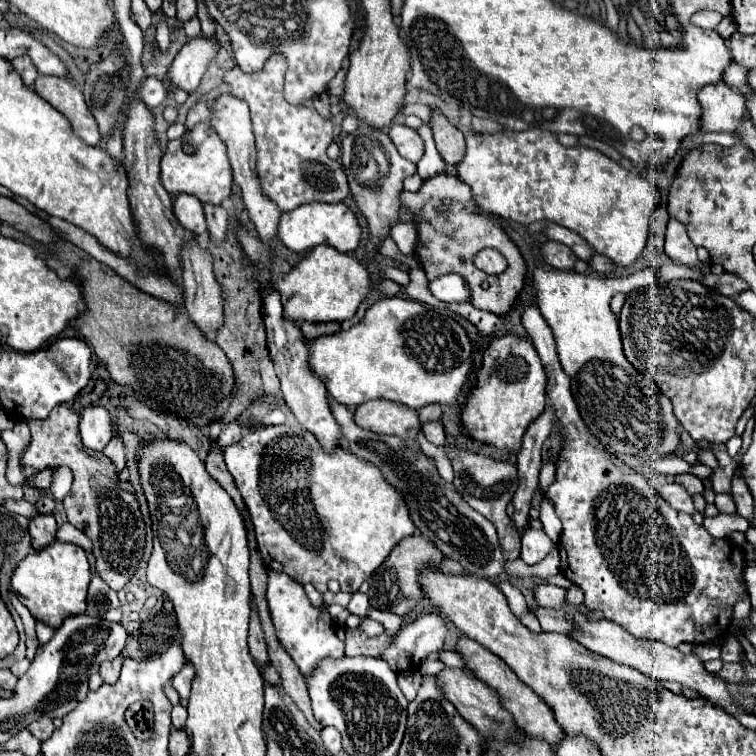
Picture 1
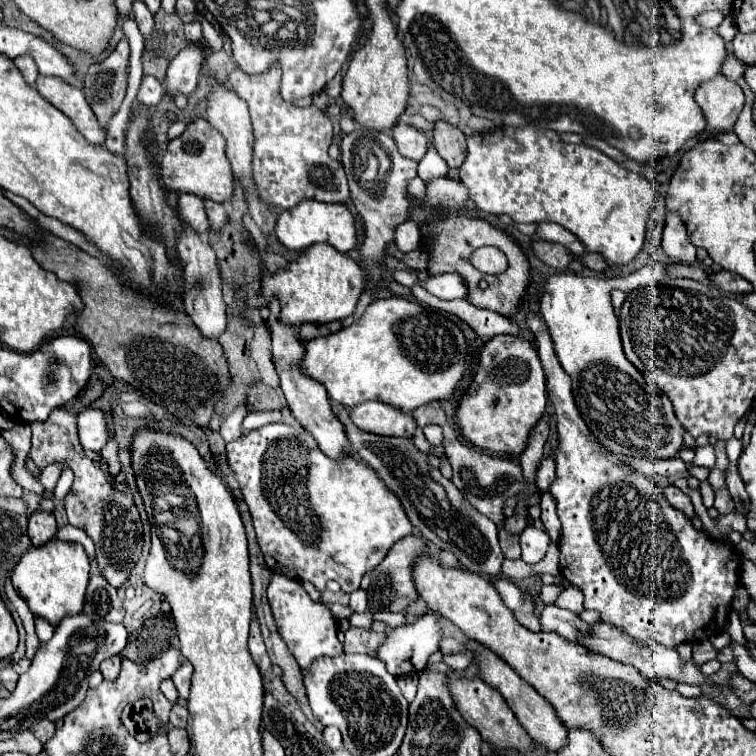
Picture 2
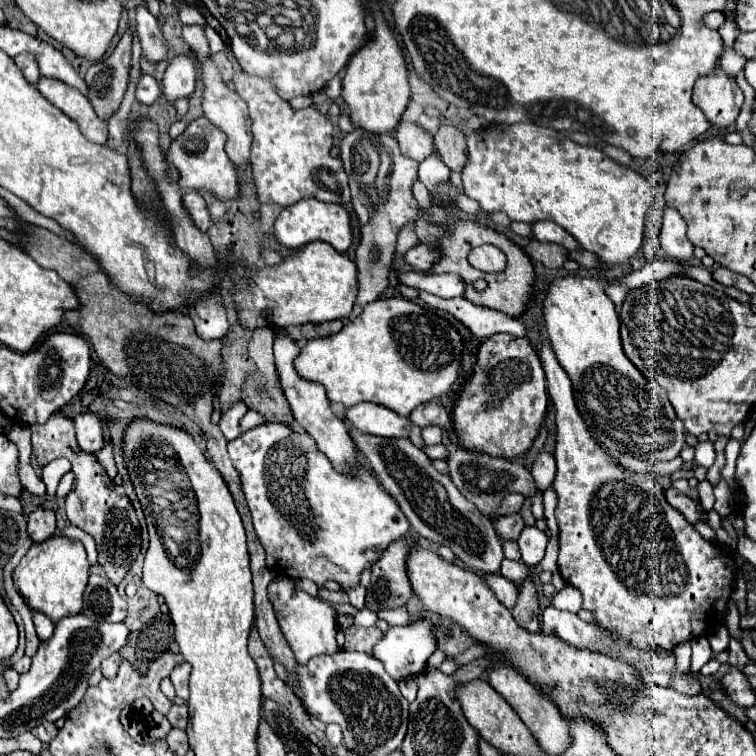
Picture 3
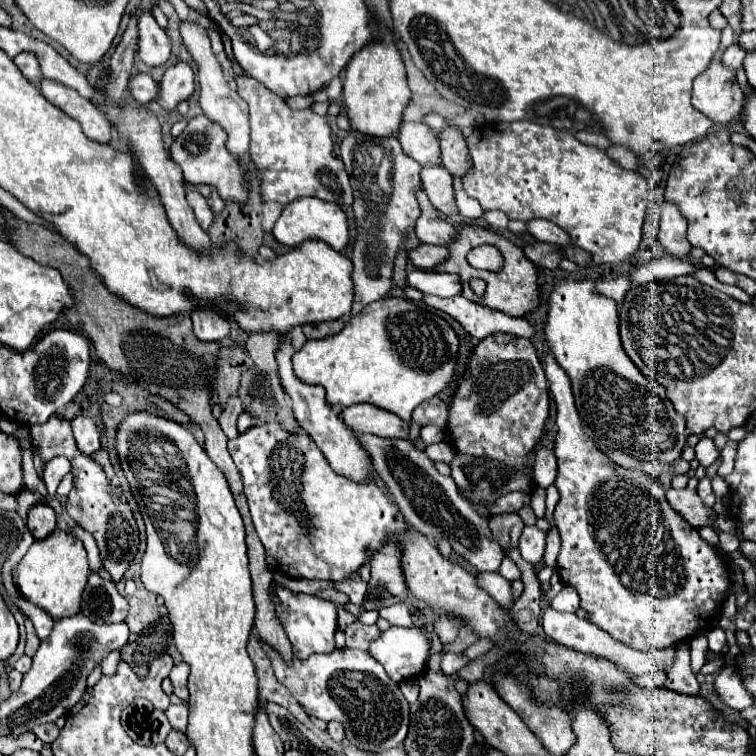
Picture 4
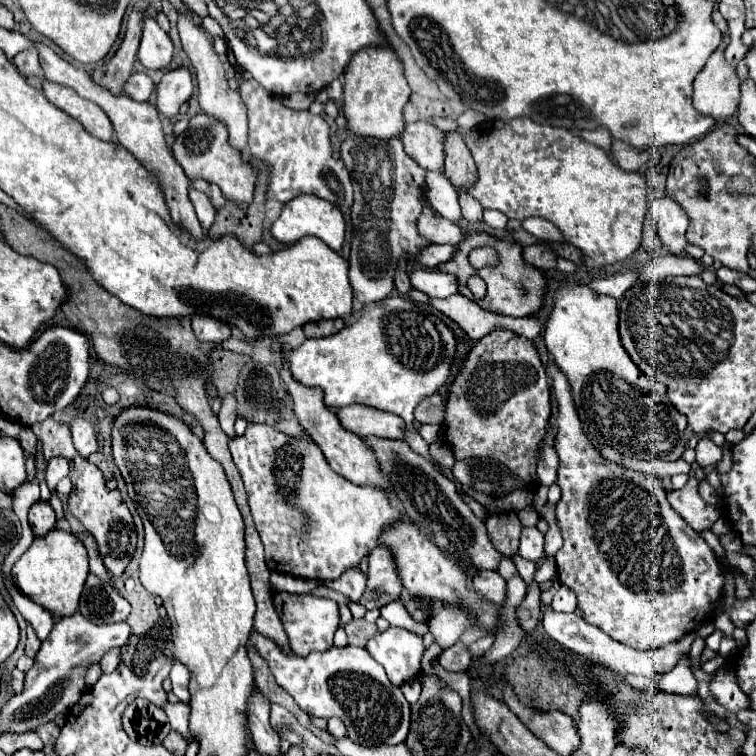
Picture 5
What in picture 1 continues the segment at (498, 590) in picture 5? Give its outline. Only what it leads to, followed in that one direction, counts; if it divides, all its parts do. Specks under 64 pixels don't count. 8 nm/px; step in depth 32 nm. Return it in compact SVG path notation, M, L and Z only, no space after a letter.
M500 582L500 584L498 584L498 588L504 592L504 596L506 596L508 604L510 604L510 610L512 610L518 618L520 618L520 616L524 616L524 614L526 614L526 608L528 608L528 604L526 604L526 600L524 600L522 592L520 592L516 586L512 586L510 582Z

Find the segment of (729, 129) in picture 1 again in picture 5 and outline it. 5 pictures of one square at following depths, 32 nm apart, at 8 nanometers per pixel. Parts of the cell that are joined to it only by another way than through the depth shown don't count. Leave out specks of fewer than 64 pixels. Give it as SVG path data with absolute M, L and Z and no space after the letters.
M722 41L718 50L710 56L706 68L694 80L694 106L698 112L712 116L716 122L726 122L738 112L740 82L736 66L724 60L726 44Z

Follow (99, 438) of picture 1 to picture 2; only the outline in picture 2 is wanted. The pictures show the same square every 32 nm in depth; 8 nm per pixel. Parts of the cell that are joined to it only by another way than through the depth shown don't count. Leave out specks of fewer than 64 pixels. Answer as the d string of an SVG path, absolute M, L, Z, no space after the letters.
M86 408L84 412L80 412L78 414L78 436L80 436L80 444L84 446L84 450L100 452L110 438L106 412L96 410L96 408Z

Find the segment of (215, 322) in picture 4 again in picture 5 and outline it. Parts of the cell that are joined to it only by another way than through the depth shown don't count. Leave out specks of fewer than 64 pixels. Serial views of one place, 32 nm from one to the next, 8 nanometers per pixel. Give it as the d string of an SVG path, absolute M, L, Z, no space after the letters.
M192 316L192 328L200 342L220 344L230 336L230 326L220 324L220 320L212 320L212 316Z

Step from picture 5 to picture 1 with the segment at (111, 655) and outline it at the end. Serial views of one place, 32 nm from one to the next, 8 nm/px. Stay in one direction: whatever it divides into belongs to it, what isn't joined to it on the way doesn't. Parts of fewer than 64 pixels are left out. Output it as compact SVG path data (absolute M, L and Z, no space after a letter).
M118 656L116 660L110 660L110 662L104 662L100 664L100 676L106 684L114 684L120 676L120 666L122 666L122 656Z

